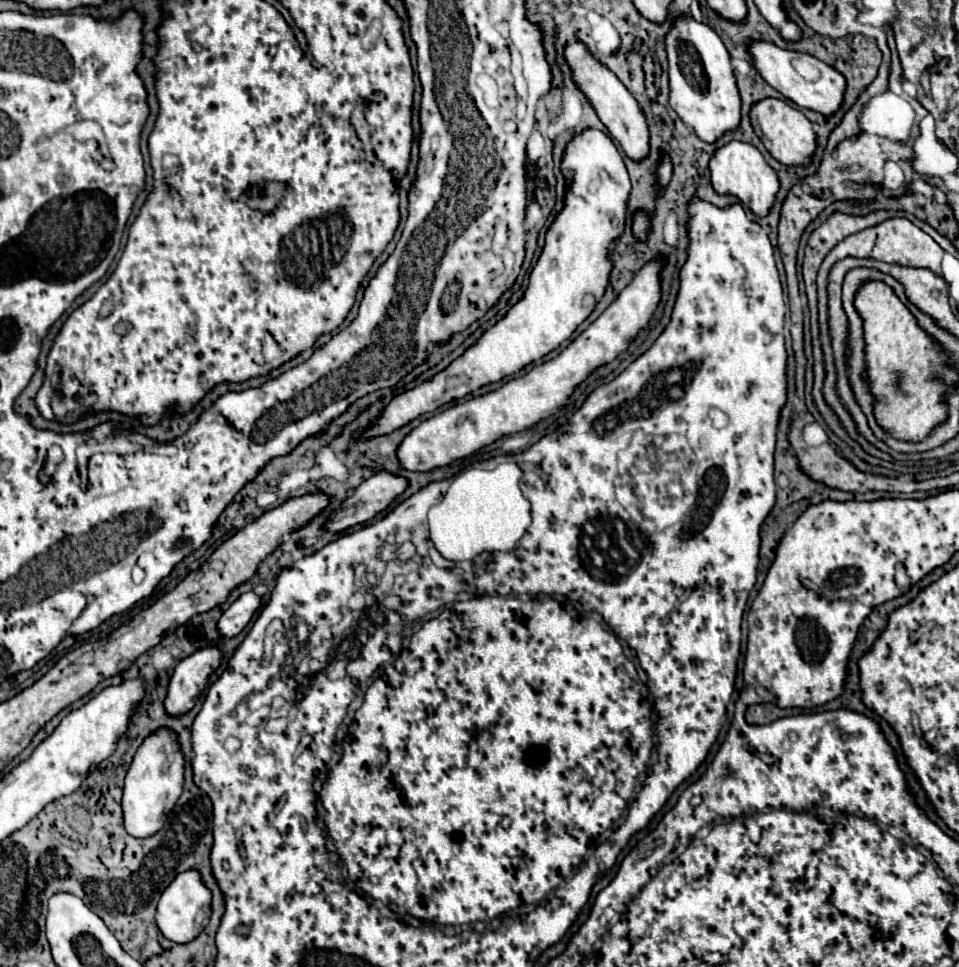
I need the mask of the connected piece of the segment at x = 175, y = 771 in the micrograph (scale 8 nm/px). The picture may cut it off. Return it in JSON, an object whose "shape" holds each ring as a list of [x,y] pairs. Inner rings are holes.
{"shape":[[[167,728],[151,734],[147,742],[137,750],[133,764],[127,772],[123,786],[123,820],[125,830],[133,838],[155,836],[167,822],[167,814],[173,810],[183,790],[183,756],[179,744]]]}

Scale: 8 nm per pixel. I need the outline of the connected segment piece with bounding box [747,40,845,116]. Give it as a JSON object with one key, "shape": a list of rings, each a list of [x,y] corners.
{"shape":[[[749,40],[747,50],[753,58],[753,66],[763,76],[763,80],[769,86],[773,86],[775,90],[779,90],[785,98],[795,102],[797,106],[811,108],[825,116],[833,114],[839,108],[839,104],[843,100],[843,92],[845,92],[845,78],[829,64],[817,60],[815,56],[811,56],[807,52],[785,50],[767,40]]]}

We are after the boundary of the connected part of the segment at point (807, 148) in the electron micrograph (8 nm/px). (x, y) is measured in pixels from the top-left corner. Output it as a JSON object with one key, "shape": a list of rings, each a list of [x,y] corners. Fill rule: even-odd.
{"shape":[[[763,98],[751,106],[749,122],[757,138],[767,148],[767,152],[781,164],[797,166],[797,164],[807,164],[811,160],[811,154],[815,150],[815,132],[811,130],[811,122],[791,104],[779,98]]]}

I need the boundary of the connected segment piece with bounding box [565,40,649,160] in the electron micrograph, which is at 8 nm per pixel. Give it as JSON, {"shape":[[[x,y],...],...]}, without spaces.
{"shape":[[[569,40],[565,44],[565,60],[567,60],[567,66],[571,70],[571,78],[573,78],[575,86],[591,102],[599,120],[607,126],[611,136],[621,142],[625,154],[633,160],[641,160],[643,156],[647,156],[647,152],[649,152],[649,132],[647,132],[645,114],[641,112],[633,94],[623,86],[623,82],[603,62],[599,62],[599,58],[581,40]]]}

